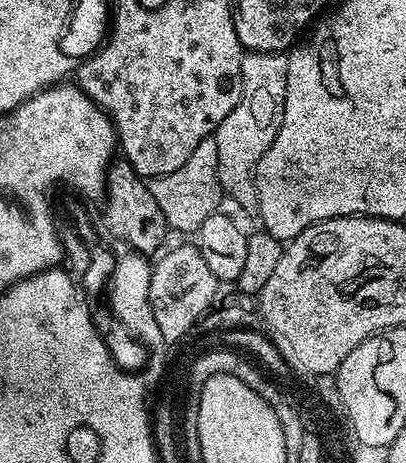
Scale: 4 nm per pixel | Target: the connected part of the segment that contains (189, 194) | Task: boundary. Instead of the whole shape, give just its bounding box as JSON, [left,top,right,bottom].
[147,136,221,233]

